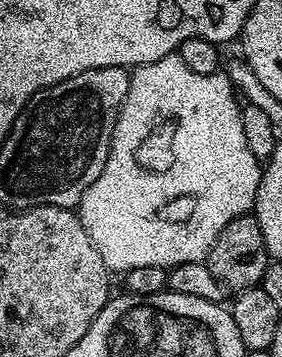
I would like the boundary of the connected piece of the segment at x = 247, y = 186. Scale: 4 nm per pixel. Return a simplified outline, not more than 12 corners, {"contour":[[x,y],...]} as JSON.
{"contour":[[137,65],[78,206],[110,271],[204,261],[262,165],[227,72]]}

